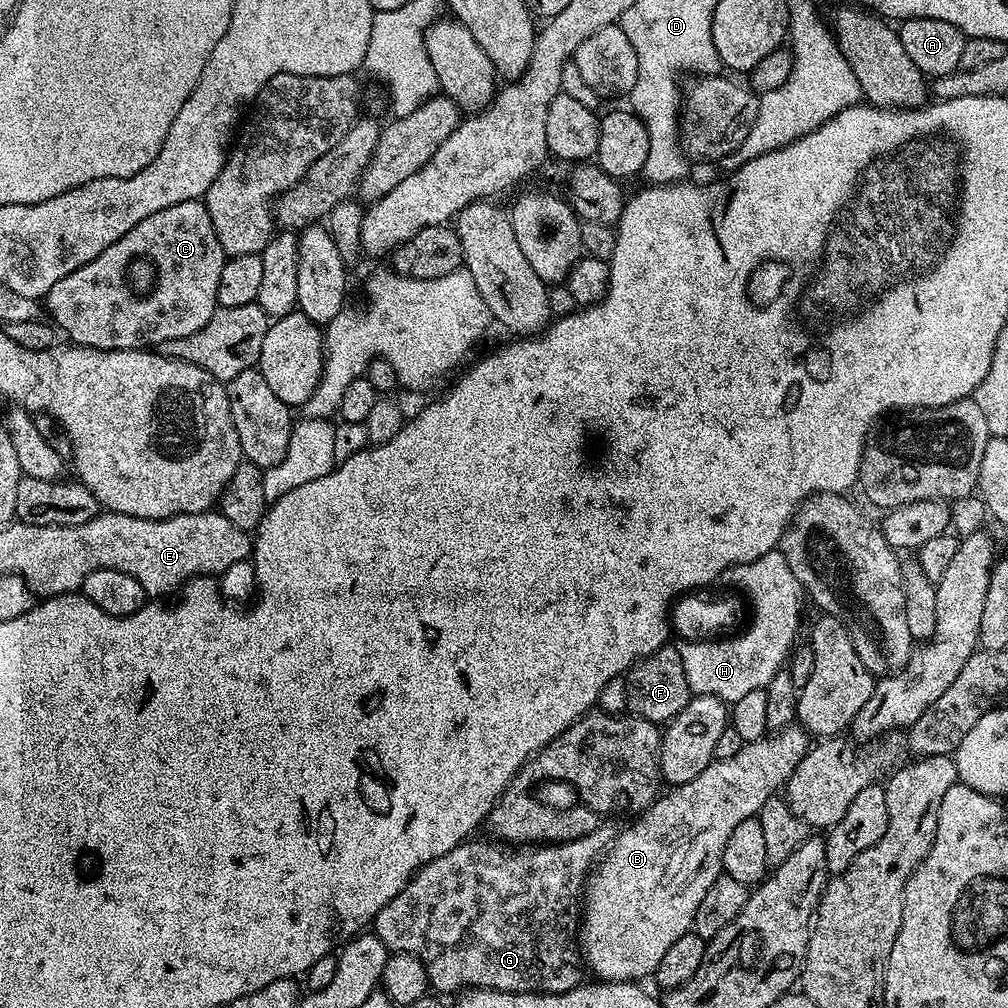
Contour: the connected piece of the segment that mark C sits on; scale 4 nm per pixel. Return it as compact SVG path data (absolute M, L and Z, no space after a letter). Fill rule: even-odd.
M191 200L190 202L178 202L178 206L166 206L166 210L158 210L158 214L150 214L150 218L142 218L142 222L138 222L138 226L134 226L126 234L122 234L122 238L118 238L118 242L114 242L106 250L102 250L102 254L98 254L98 258L94 258L90 262L86 262L86 266L82 266L78 270L74 270L70 274L66 274L66 278L62 278L62 282L54 282L52 289L48 291L46 297L46 312L50 317L51 323L55 325L61 333L64 332L69 341L79 344L81 348L97 348L103 352L113 352L114 350L152 350L157 346L163 346L166 342L177 340L178 338L186 338L190 334L194 334L198 330L202 330L202 326L206 326L206 322L210 322L210 318L216 313L218 307L216 299L218 298L218 280L222 278L222 266L225 262L224 251L218 242L218 234L214 230L214 222L210 222L210 214L208 207L200 200ZM135 260L156 260L156 268L160 271L160 277L156 280L156 296L139 296L132 289L132 284L128 281L128 267Z

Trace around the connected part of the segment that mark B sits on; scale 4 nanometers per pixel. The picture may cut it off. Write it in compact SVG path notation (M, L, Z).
M789 726L781 728L775 733L776 736L765 738L762 740L753 740L746 742L742 746L742 750L738 750L738 754L734 754L734 758L722 758L721 760L713 760L711 764L706 766L706 770L702 770L702 774L698 774L698 778L694 778L690 782L679 785L675 790L665 791L657 796L655 802L644 809L635 817L636 820L624 833L617 835L613 839L609 849L604 853L602 859L597 863L594 871L589 875L586 881L586 887L582 897L582 927L579 929L578 936L582 941L582 956L586 961L587 967L598 975L604 982L640 982L643 976L651 977L656 971L656 967L662 958L665 957L666 950L670 946L674 946L674 942L683 935L692 932L692 923L694 922L694 914L698 910L698 902L702 902L702 898L706 895L706 890L710 890L710 886L714 886L714 882L722 874L724 863L722 862L722 854L726 850L726 841L730 839L730 833L733 832L734 826L738 826L738 822L746 822L746 818L756 816L762 810L762 806L767 800L773 799L777 795L776 792L787 785L790 774L794 774L794 770L798 766L798 762L802 762L802 758L808 753L810 747L809 733L805 732L799 726Z

